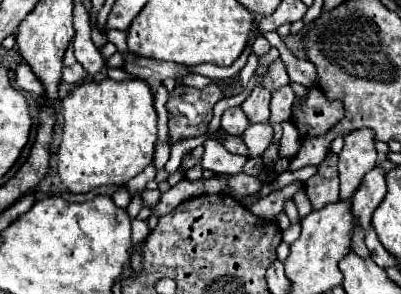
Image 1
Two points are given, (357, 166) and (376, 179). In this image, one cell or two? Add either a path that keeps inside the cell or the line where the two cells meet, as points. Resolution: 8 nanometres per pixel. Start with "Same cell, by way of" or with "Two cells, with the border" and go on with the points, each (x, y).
Two cells, with the border (351, 198), (360, 186), (364, 175), (377, 166)

